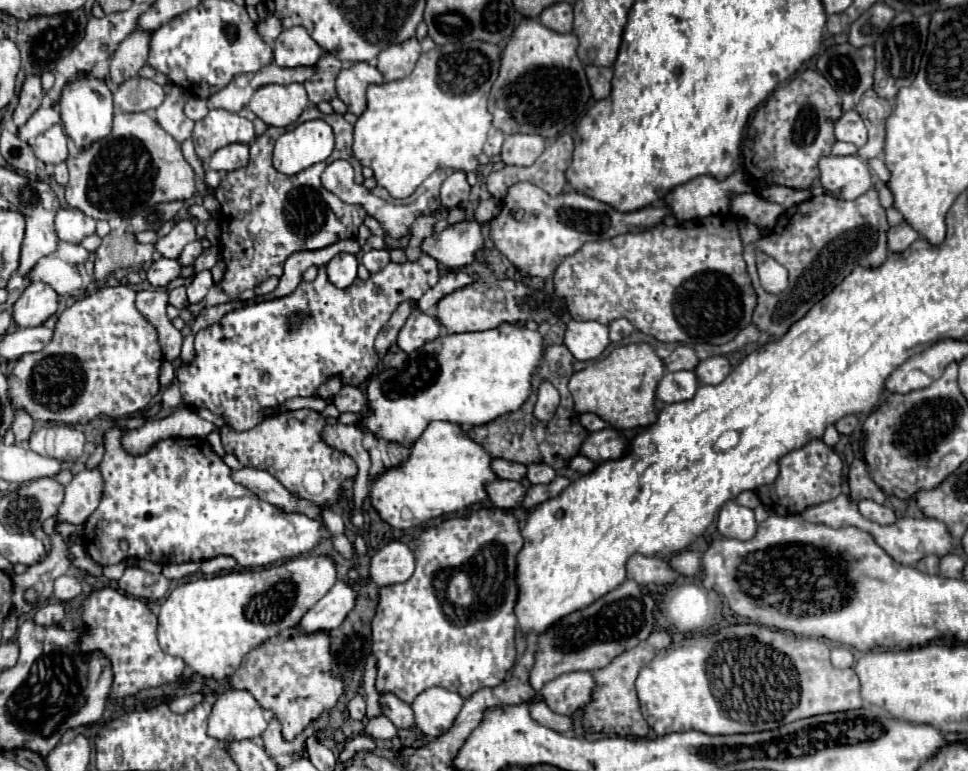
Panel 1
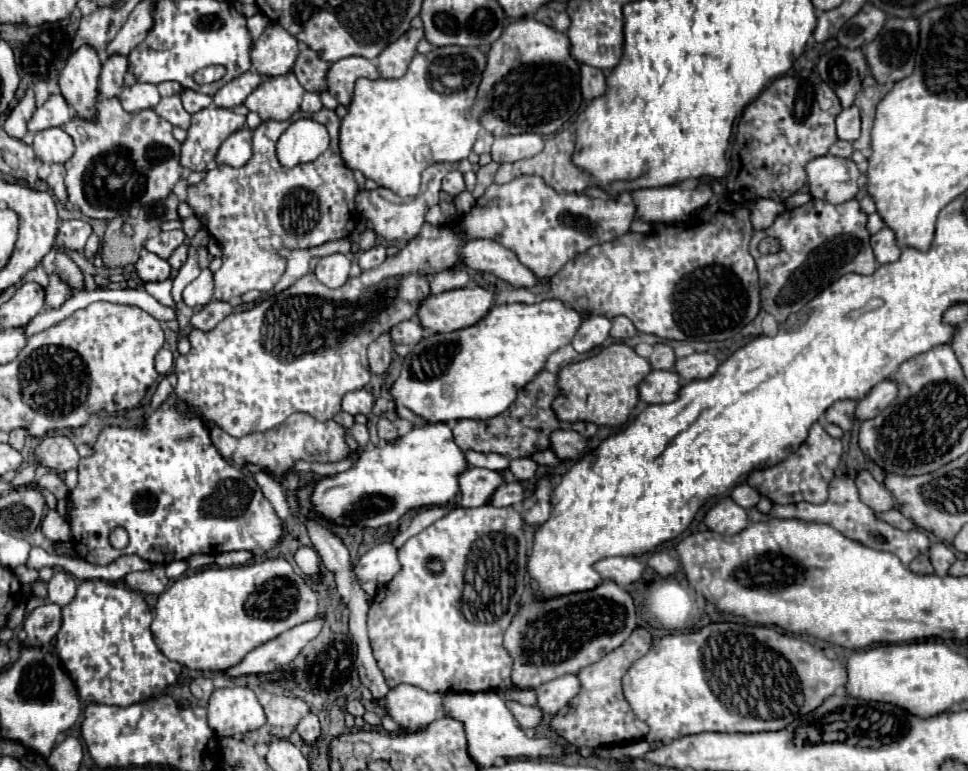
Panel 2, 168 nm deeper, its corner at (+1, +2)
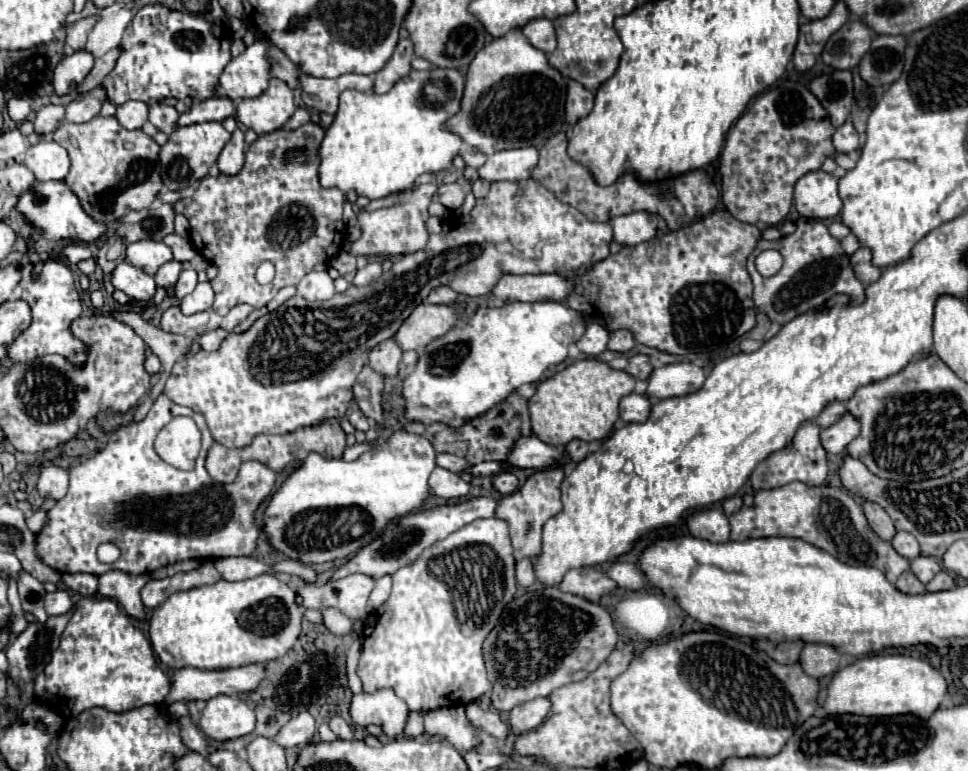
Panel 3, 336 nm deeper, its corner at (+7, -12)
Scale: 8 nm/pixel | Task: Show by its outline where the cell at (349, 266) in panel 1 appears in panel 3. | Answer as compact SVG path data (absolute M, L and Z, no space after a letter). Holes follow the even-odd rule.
M326 270L306 274L298 284L298 294L308 300L328 300L336 294L334 280Z

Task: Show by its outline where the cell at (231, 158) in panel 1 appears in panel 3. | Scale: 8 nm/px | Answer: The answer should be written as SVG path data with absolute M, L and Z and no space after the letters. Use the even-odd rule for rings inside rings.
M236 130L230 138L230 142L224 146L224 150L218 156L218 168L226 176L236 176L242 166L244 166L244 152L246 152L246 142L244 142L244 132Z

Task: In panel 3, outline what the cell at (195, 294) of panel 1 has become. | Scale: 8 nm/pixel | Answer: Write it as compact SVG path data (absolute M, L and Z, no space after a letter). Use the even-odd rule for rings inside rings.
M202 282L196 286L196 290L192 294L188 294L180 300L180 310L182 310L182 314L192 316L196 312L210 310L212 302L214 302L214 292L212 292L208 282Z

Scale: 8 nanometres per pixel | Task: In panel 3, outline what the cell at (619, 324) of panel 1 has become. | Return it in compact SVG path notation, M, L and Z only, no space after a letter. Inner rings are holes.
M614 330L610 332L610 340L608 340L608 350L614 352L630 352L636 346L632 334L628 330Z

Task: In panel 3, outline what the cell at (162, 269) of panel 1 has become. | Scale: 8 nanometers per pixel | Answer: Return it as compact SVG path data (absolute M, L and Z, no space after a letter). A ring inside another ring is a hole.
M122 262L116 266L116 270L112 272L112 284L116 290L126 292L130 298L134 298L138 302L152 300L152 296L156 292L154 278L150 274L146 274L144 270L132 266L130 262Z

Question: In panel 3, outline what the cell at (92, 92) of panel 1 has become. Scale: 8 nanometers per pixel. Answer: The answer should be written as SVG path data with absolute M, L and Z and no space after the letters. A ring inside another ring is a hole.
M78 50L72 56L66 56L60 62L60 66L56 66L54 70L54 80L52 80L54 92L58 96L72 94L78 88L78 84L90 74L92 66L94 66L94 58L86 50Z

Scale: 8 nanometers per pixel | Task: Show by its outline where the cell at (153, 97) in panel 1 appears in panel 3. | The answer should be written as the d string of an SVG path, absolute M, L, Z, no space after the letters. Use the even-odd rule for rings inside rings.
M134 100L124 102L116 110L116 118L126 130L138 130L148 120L148 106L144 102L134 102Z

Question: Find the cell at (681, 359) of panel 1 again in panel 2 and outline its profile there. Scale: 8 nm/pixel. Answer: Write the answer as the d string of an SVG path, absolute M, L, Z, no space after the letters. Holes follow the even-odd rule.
M654 344L654 352L650 354L648 362L654 370L672 370L676 356L668 344Z

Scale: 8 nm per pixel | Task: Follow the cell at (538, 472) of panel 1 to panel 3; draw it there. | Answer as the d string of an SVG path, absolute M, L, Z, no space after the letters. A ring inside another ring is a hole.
M502 472L502 474L494 476L494 488L496 488L500 494L504 494L504 496L516 492L516 490L518 490L518 484L520 484L520 482L518 482L518 478L516 478L512 472Z

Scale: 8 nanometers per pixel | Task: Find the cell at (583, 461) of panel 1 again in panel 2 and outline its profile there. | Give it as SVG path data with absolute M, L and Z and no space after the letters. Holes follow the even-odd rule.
M542 450L542 452L534 452L534 456L530 456L536 464L544 464L544 466L558 466L558 458L556 454L552 454L552 450Z

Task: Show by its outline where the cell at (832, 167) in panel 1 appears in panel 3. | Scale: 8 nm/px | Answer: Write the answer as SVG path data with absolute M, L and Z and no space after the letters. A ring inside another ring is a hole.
M824 170L808 172L796 182L794 206L806 218L836 218L842 210L842 200L838 196L838 178Z

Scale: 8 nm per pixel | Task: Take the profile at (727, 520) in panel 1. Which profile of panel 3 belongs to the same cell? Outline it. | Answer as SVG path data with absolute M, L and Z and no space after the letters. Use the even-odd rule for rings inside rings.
M708 508L694 512L688 520L688 530L694 538L708 542L728 542L730 540L730 522L724 510Z

